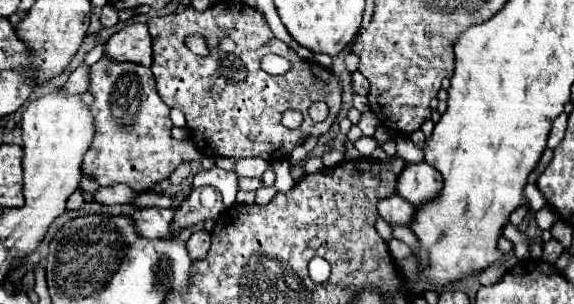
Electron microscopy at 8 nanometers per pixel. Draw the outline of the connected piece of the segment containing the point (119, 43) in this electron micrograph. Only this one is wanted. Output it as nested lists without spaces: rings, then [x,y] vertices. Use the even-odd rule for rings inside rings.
[[[129,24],[117,34],[113,34],[107,42],[105,54],[119,62],[139,62],[143,66],[151,66],[153,56],[153,40],[147,30],[147,24]]]

